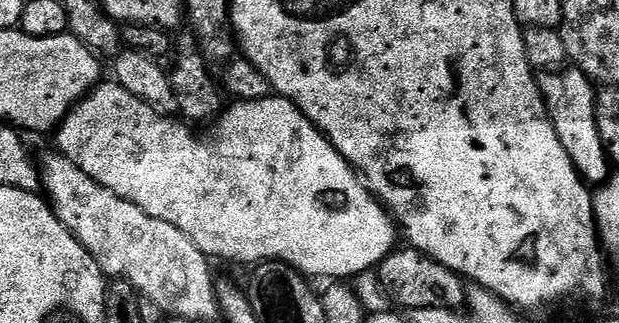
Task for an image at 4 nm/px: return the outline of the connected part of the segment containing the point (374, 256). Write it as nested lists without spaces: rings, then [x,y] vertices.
[[[103,82],[92,88],[68,112],[62,124],[59,125],[57,129],[57,135],[59,135],[57,152],[58,155],[70,158],[85,175],[93,178],[93,182],[105,186],[113,194],[129,202],[133,202],[141,210],[145,210],[145,214],[149,214],[153,218],[161,218],[161,222],[169,222],[180,228],[208,258],[220,256],[223,260],[236,260],[237,263],[248,264],[248,266],[254,266],[269,260],[278,260],[290,264],[298,272],[302,272],[304,277],[333,276],[329,278],[343,282],[348,279],[346,276],[358,278],[370,273],[372,269],[382,264],[383,259],[389,253],[396,251],[395,236],[397,240],[397,228],[387,209],[372,196],[371,189],[363,183],[360,173],[351,167],[347,159],[328,142],[327,137],[316,128],[315,123],[293,101],[285,100],[278,94],[270,94],[262,100],[239,100],[232,104],[235,105],[231,109],[228,107],[214,121],[213,127],[215,129],[212,130],[211,136],[194,136],[190,132],[192,129],[186,123],[180,122],[170,115],[155,111],[151,105],[146,104],[144,100],[137,99],[133,94],[129,94],[129,90],[125,90],[117,83],[108,82],[106,84],[106,82]]]

